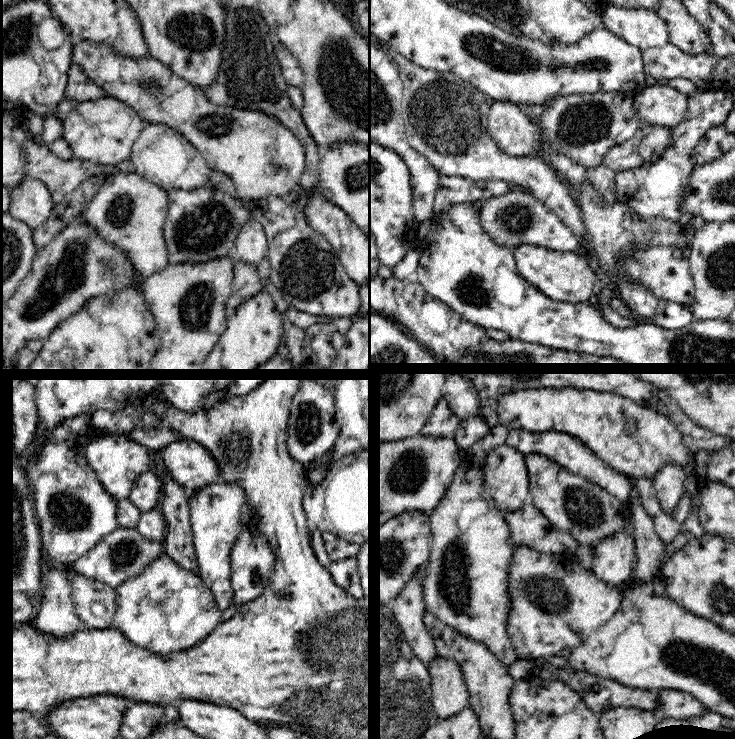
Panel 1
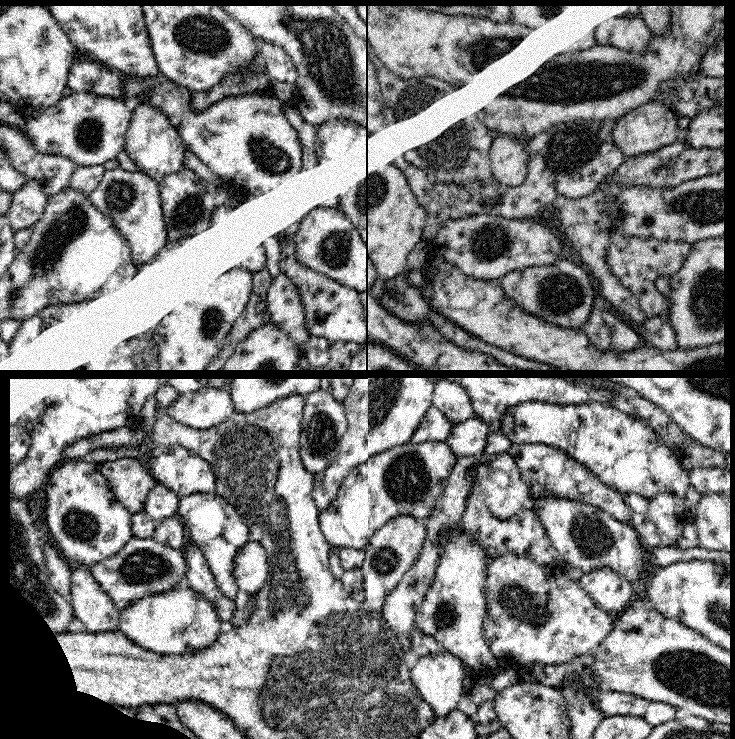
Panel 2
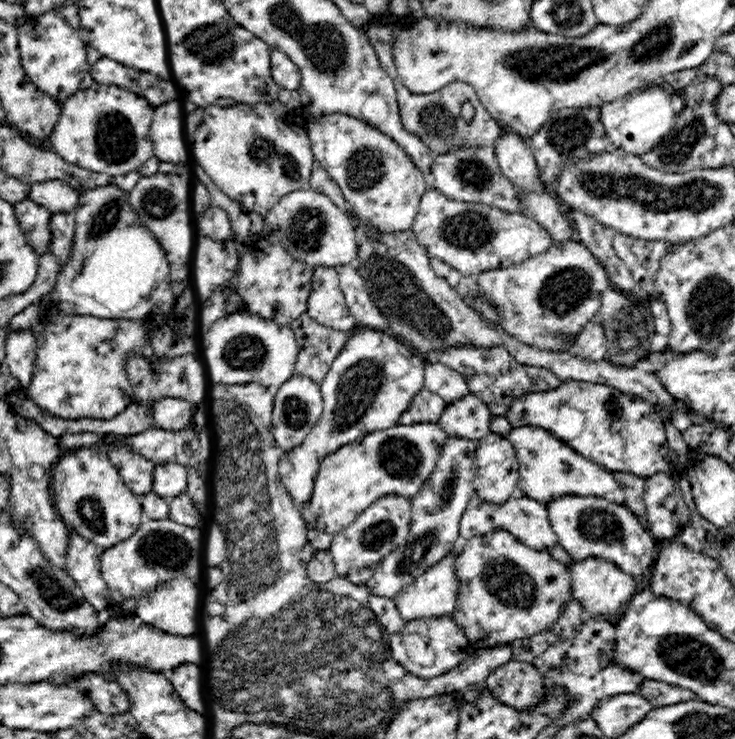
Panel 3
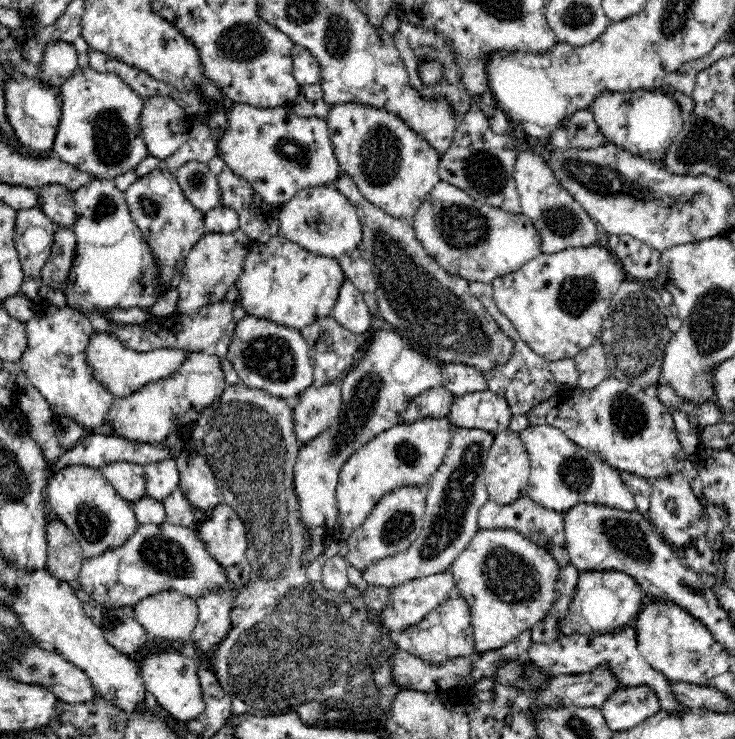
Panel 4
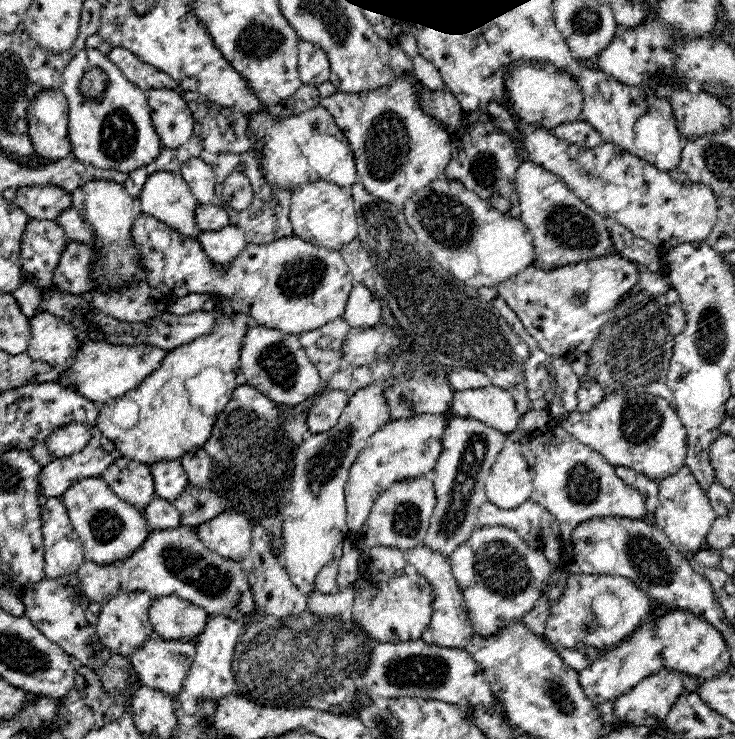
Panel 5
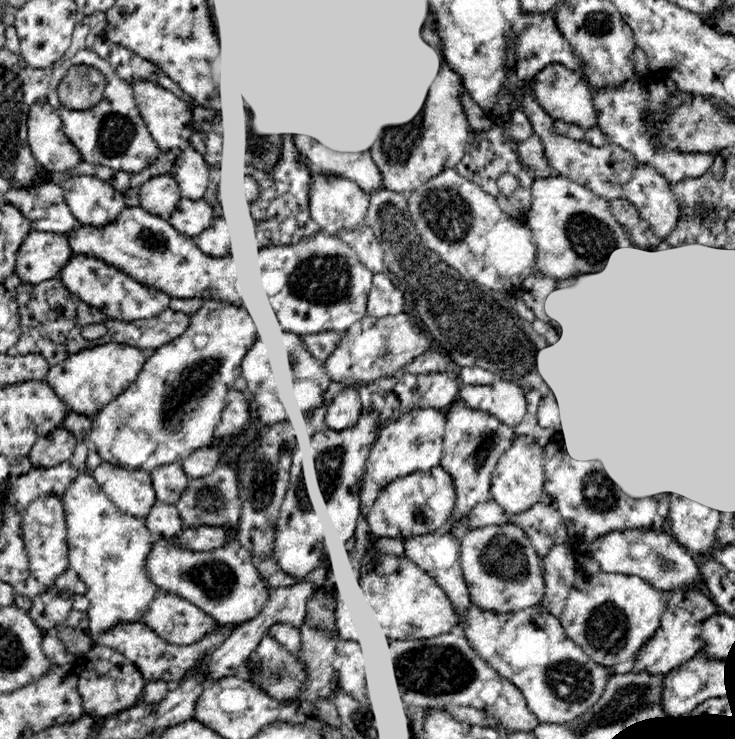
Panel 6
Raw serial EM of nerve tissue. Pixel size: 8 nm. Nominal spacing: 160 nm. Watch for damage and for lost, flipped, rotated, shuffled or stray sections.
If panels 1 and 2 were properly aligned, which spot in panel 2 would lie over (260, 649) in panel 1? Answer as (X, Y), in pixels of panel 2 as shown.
(266, 661)

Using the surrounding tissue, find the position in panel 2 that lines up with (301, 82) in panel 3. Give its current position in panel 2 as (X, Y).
(304, 75)

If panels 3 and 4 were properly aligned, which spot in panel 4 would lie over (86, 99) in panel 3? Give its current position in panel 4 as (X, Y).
(77, 100)

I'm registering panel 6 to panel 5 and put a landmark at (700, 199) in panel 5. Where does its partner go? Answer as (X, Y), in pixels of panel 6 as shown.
(707, 198)

